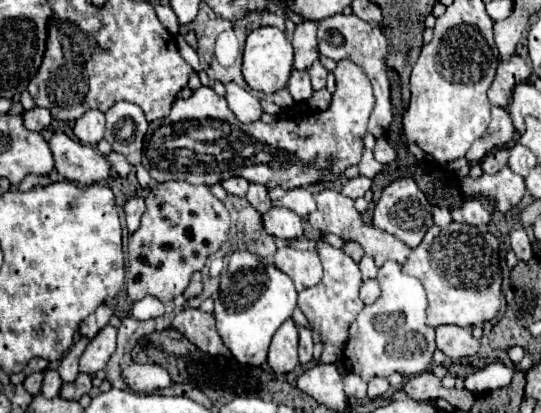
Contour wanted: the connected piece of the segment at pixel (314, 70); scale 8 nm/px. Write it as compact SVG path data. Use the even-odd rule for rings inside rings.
M316 60L316 64L312 64L312 68L310 68L308 72L310 72L310 80L312 80L312 88L314 88L314 90L326 88L326 76L328 76L328 70L320 64L320 60Z

